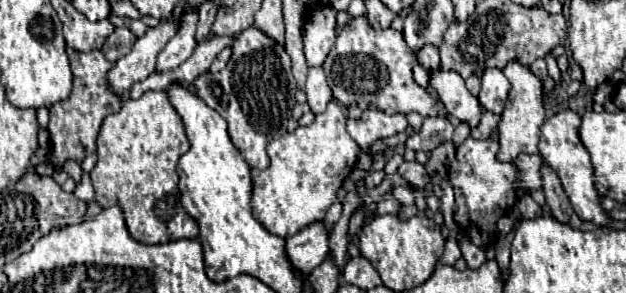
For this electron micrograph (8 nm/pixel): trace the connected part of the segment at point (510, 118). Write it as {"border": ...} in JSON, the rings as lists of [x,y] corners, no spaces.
{"border":[[[509,62],[507,68],[503,70],[507,80],[511,82],[511,92],[509,100],[505,104],[505,110],[501,114],[501,120],[497,124],[499,130],[499,152],[497,158],[499,162],[515,162],[519,154],[537,154],[539,148],[539,136],[541,136],[541,126],[545,122],[545,108],[543,108],[543,84],[541,80],[531,72],[531,68],[519,64],[519,62]]]}

